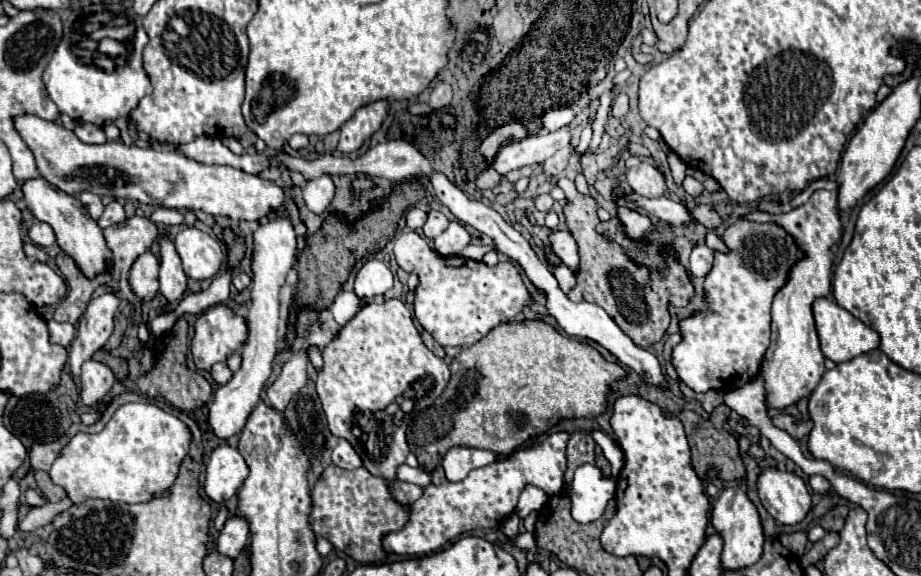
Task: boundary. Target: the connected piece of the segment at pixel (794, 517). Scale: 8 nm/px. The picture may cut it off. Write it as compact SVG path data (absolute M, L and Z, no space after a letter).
M765 467L757 477L757 493L769 515L783 525L801 523L811 509L805 479L787 469Z

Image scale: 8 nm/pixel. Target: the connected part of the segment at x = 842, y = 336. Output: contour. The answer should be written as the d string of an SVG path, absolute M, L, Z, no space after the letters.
M821 297L813 303L813 315L815 315L815 323L817 323L817 333L819 333L819 341L821 341L821 351L827 359L835 361L835 363L843 363L849 361L861 353L867 353L871 349L879 347L879 335L867 327L863 321L859 321L857 317L853 317L849 311L845 311L843 307L839 307L833 299L829 297Z

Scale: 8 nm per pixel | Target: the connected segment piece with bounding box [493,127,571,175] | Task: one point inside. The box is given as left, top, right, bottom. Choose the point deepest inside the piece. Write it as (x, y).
(536, 149)

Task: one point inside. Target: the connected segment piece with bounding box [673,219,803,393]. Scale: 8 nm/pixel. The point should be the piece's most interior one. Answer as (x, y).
(722, 348)

